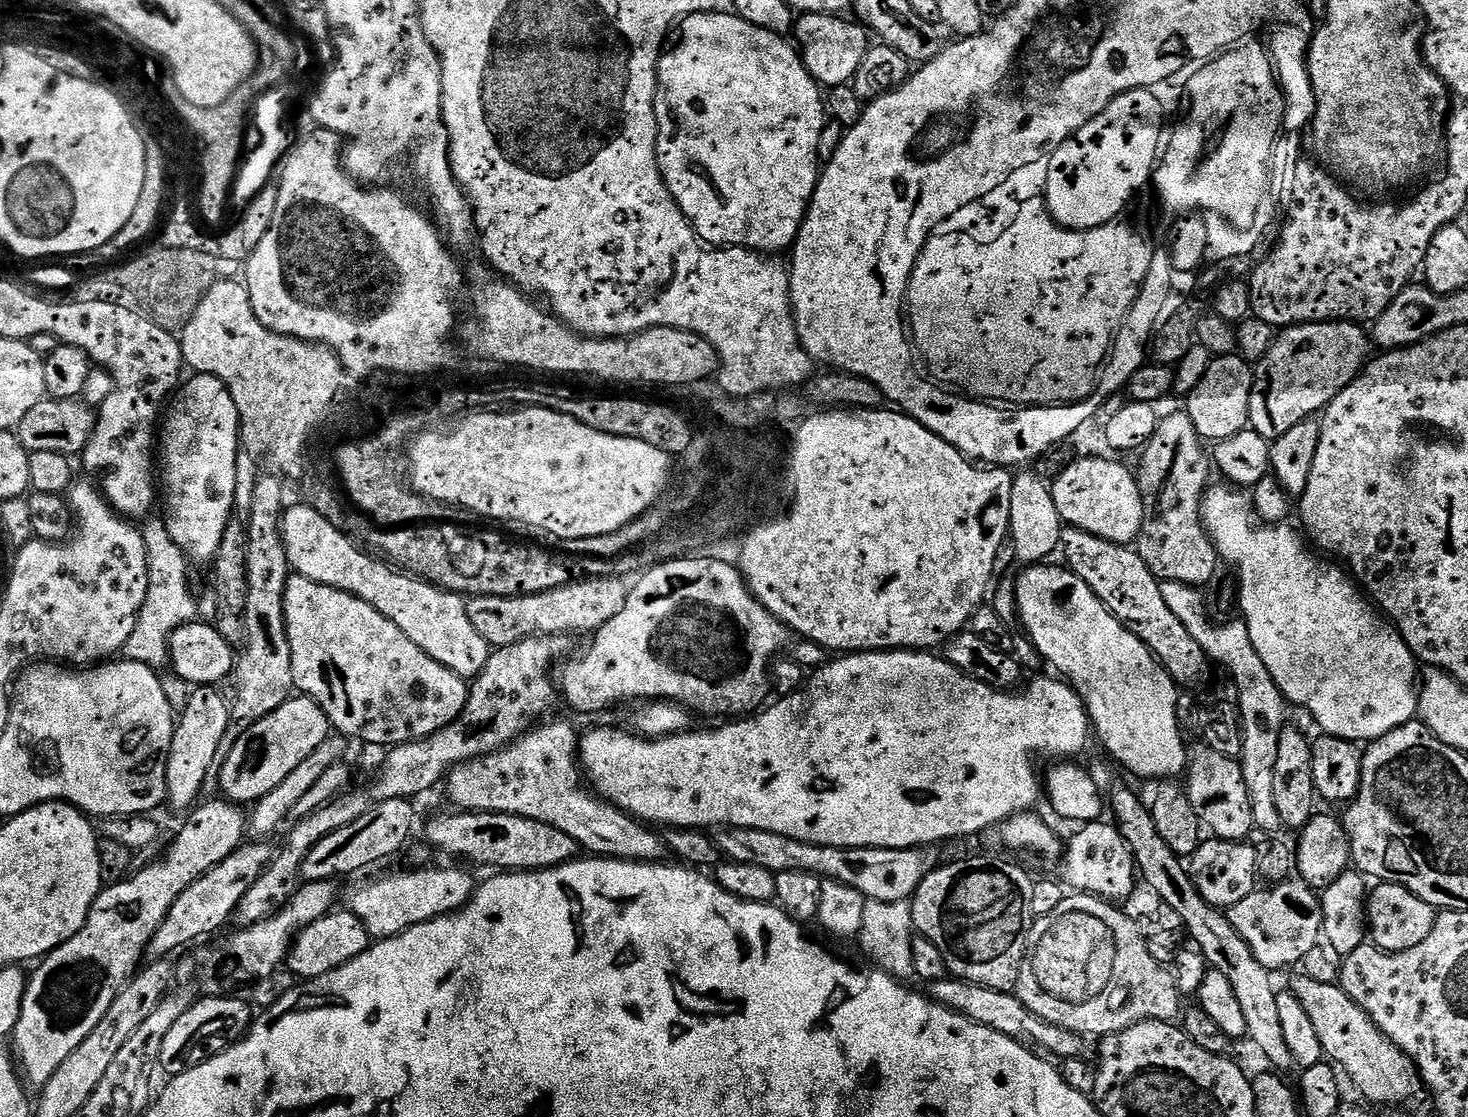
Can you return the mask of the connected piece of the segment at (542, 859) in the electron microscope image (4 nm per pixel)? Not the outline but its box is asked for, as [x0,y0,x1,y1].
[426,812,580,870]

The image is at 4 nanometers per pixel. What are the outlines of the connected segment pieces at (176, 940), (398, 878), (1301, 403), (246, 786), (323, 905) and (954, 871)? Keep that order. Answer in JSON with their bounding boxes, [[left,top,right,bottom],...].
[[147,842,274,960],[347,866,478,938],[1250,320,1370,442],[219,694,330,806],[224,880,337,986],[910,860,1029,992]]

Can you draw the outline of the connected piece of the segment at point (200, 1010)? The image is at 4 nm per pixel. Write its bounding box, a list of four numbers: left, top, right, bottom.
[159,994,254,1077]

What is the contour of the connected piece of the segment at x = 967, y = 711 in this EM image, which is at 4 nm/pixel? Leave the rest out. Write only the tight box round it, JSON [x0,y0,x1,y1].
[580,650,1094,850]

